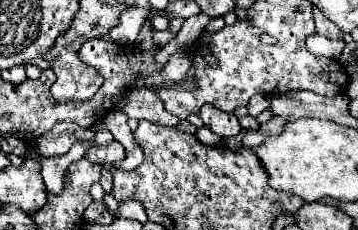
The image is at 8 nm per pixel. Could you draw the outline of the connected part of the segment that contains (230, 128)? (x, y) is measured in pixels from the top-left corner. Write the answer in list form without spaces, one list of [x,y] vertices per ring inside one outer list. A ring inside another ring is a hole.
[[[212,104],[204,106],[200,110],[200,118],[204,120],[204,124],[214,132],[218,134],[220,138],[230,138],[230,136],[236,136],[242,128],[240,128],[240,122],[234,114],[230,112],[222,112],[222,110],[216,110]]]

